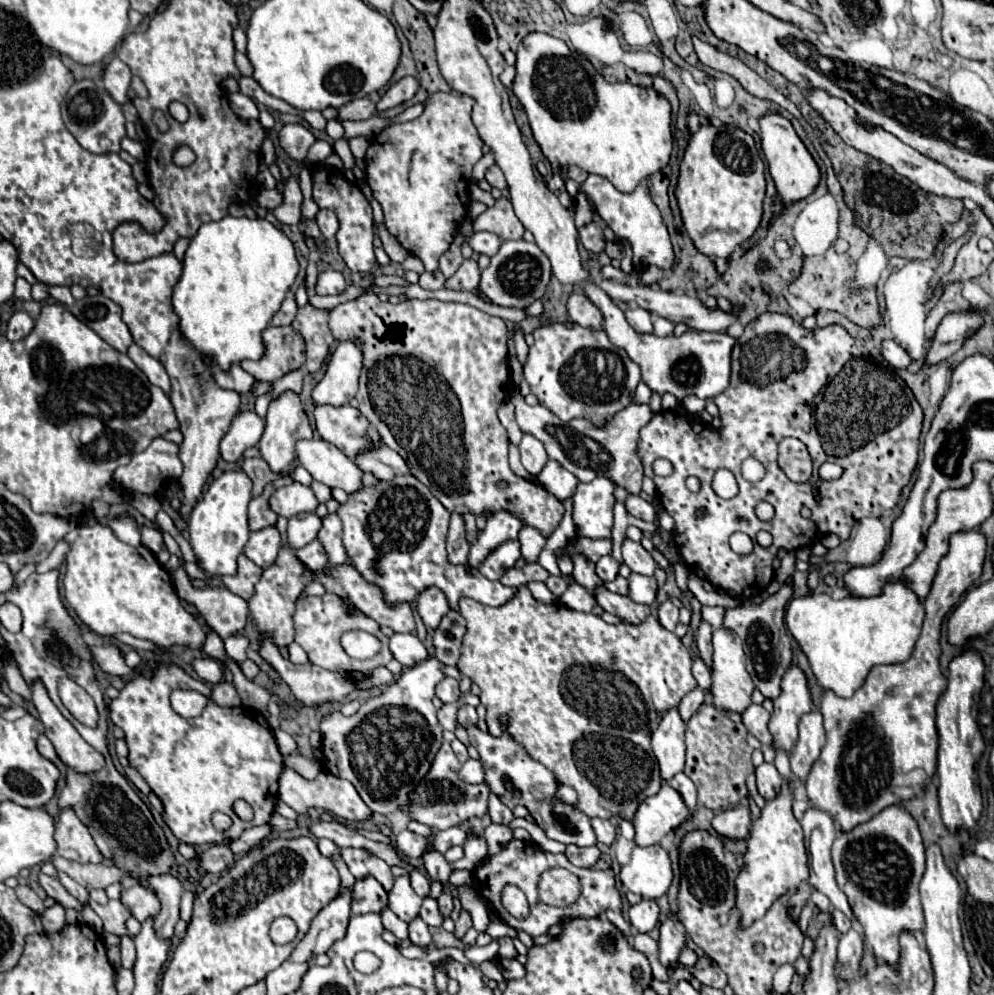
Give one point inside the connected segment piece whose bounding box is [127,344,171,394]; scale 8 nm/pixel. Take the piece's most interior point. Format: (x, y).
(153, 369)

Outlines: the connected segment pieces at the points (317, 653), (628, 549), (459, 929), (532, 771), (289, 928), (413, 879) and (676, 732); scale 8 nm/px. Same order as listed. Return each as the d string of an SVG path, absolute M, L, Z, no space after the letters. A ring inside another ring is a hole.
M325 592L323 596L307 596L301 594L295 602L295 642L307 652L309 662L315 666L321 666L325 670L331 672L339 672L341 676L345 676L351 682L359 682L367 676L371 676L371 672L377 666L385 666L393 656L389 656L389 646L387 646L387 636L379 630L379 624L375 620L369 620L369 616L361 614L361 616L353 616L349 614L345 608L341 608L341 600L337 594L329 594ZM347 630L363 630L373 634L375 638L379 638L381 642L381 650L369 658L369 660L355 660L351 656L347 656L347 652L343 650L339 638L347 632Z
M625 538L625 544L623 544L623 560L631 568L631 572L637 572L643 576L653 576L657 568L653 556L639 542L633 542L629 538Z
M463 910L463 912L461 912L461 916L459 916L459 920L455 922L455 932L453 932L453 936L461 940L461 938L465 936L465 932L467 932L471 926L473 926L473 924L471 924L471 916Z
M467 728L467 732L469 732L469 742L477 748L481 756L485 782L507 808L515 808L517 804L527 806L529 814L535 818L539 828L557 842L575 844L575 846L597 844L595 832L591 828L591 820L583 812L577 812L577 808L573 808L571 804L563 804L555 800L557 782L553 780L553 774L547 768L541 768L541 764L537 764L535 760L529 760L521 744L517 744L507 734L495 738L495 736L489 736L489 732L481 732L479 728Z
M277 918L273 924L271 924L271 936L275 936L277 942L287 942L285 936L295 936L297 934L297 928L291 920L285 920L285 918Z
M413 870L413 872L409 874L409 882L411 882L411 888L413 888L421 898L425 898L425 896L429 894L429 880L427 880L419 870Z
M679 708L665 712L659 728L651 736L651 748L661 768L661 778L669 780L685 766L685 722Z

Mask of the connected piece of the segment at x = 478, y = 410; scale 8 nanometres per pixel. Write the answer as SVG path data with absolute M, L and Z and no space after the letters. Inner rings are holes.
M365 294L333 308L329 328L339 342L351 340L363 352L363 370L357 392L361 414L377 428L381 440L407 462L409 472L423 482L449 512L461 516L469 512L475 516L487 514L489 518L499 510L507 510L525 526L539 530L545 538L553 534L565 514L563 504L535 482L517 478L507 464L509 438L497 418L497 408L507 400L511 382L507 326L501 318L489 316L469 304L441 300L405 300L391 304L381 302L377 294ZM501 480L507 482L507 488L499 488Z

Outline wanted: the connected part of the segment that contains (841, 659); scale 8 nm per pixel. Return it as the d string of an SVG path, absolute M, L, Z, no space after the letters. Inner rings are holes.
M903 580L887 584L885 592L877 598L847 596L843 600L833 600L827 594L807 594L791 600L785 614L789 632L809 658L821 688L833 690L837 696L845 698L865 682L873 666L905 662L911 656L923 618L923 604Z

